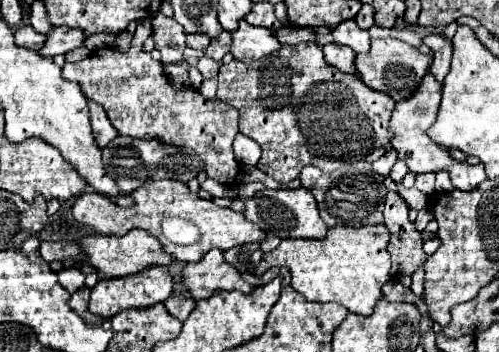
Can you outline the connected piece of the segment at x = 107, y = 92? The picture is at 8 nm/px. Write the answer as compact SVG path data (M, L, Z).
M142 21L132 37L128 51L102 47L90 53L84 61L66 63L62 75L68 81L78 81L82 93L104 107L110 123L120 135L138 139L160 139L176 147L190 147L198 151L208 177L232 185L240 163L234 157L232 141L238 135L238 111L218 99L204 99L196 89L174 89L164 75L162 63L154 61L150 53L142 51L142 43L150 37L150 21Z

